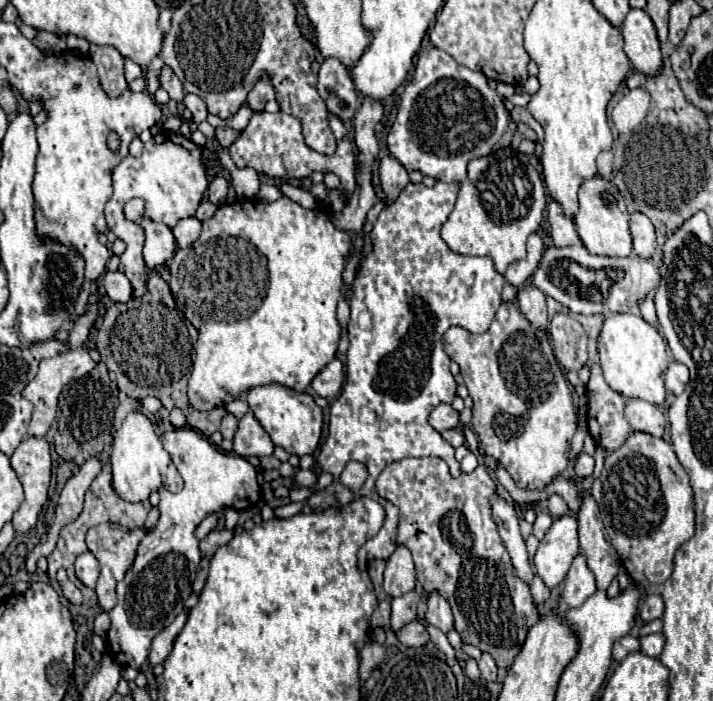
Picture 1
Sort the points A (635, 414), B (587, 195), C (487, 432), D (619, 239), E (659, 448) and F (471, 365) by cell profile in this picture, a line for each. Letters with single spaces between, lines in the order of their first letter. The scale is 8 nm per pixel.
A
B D
C F
E

